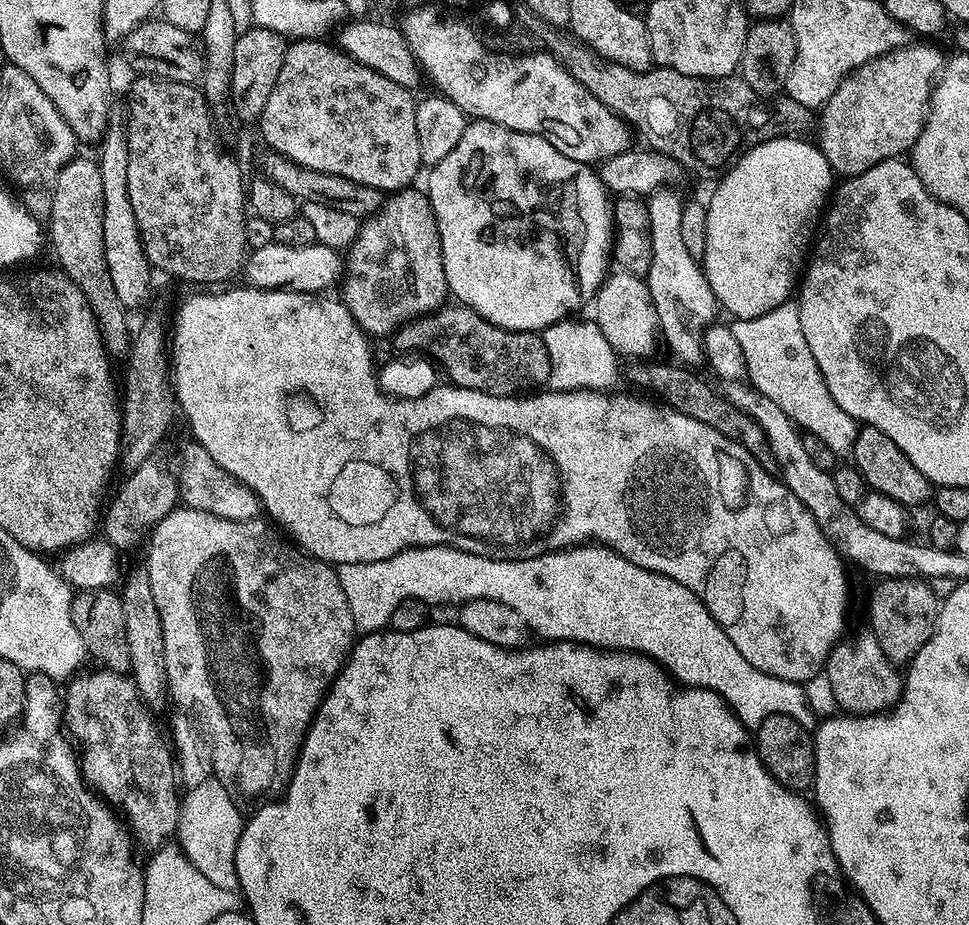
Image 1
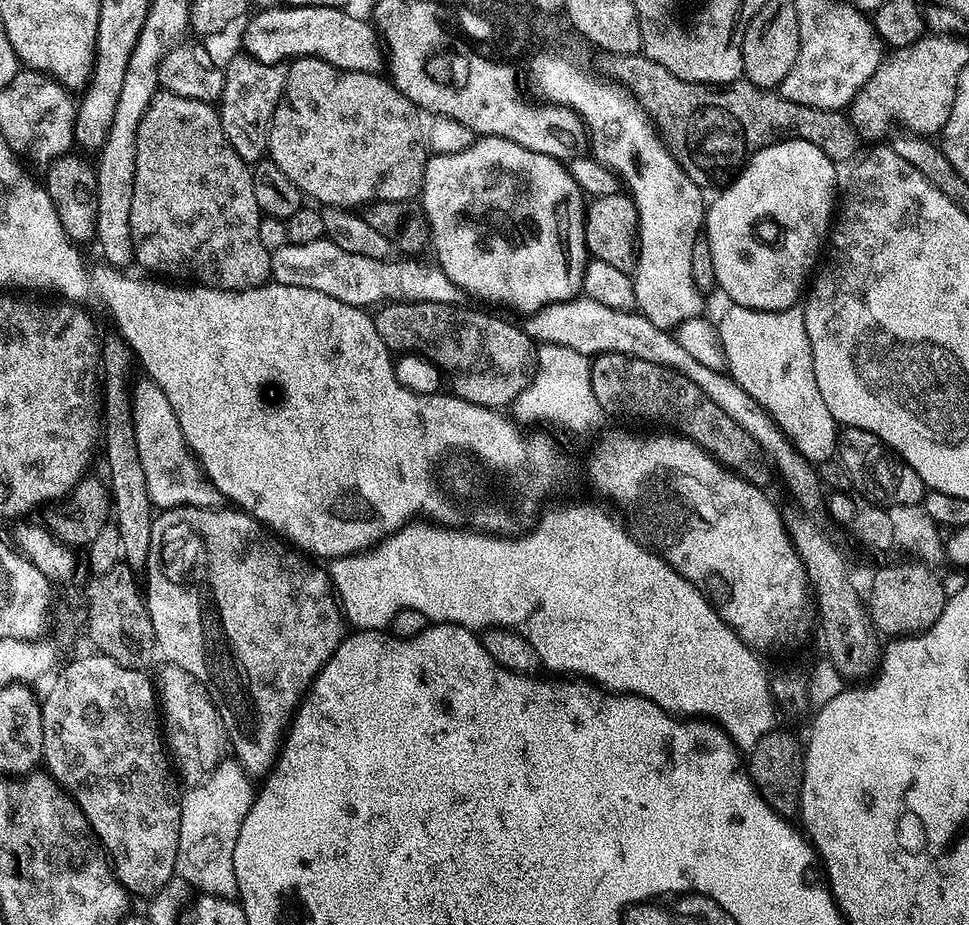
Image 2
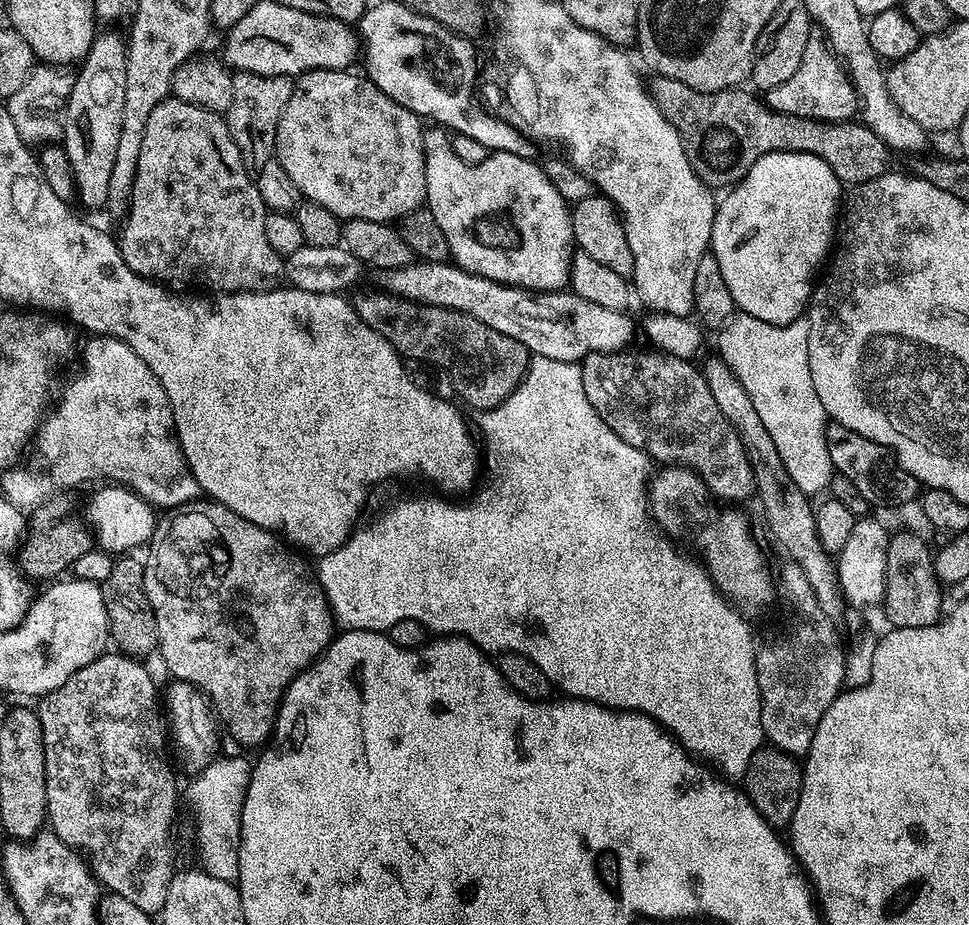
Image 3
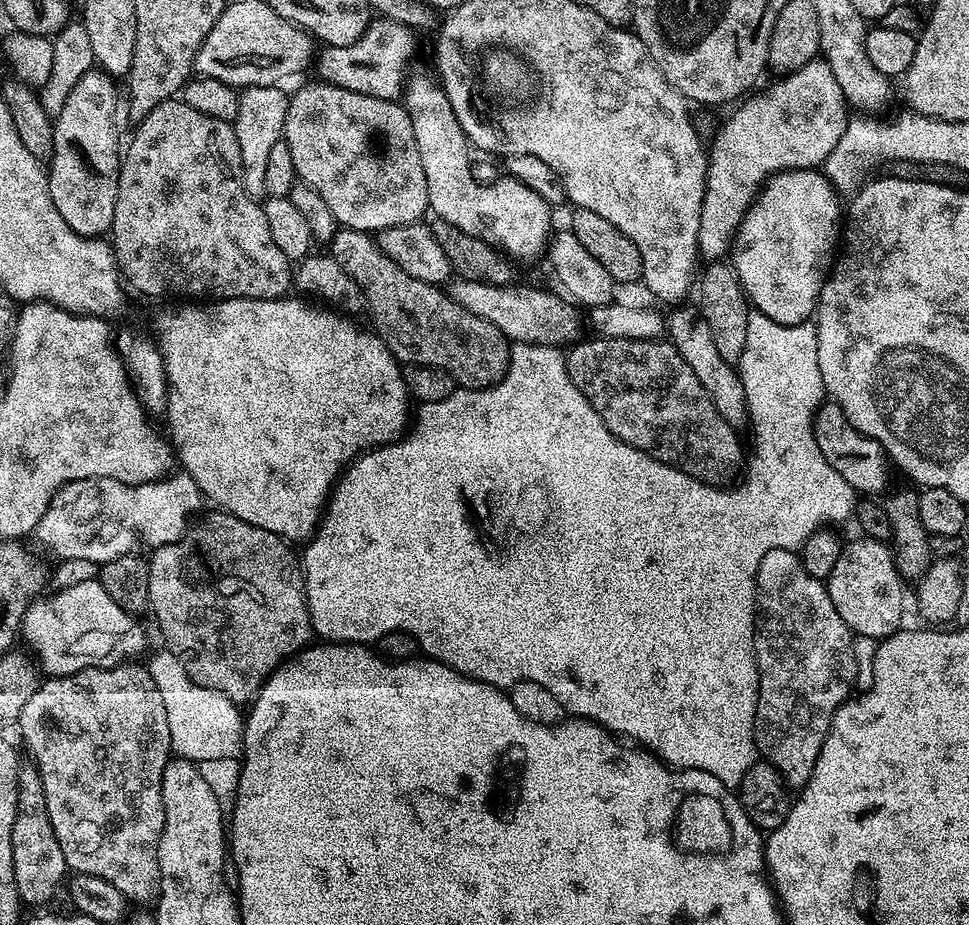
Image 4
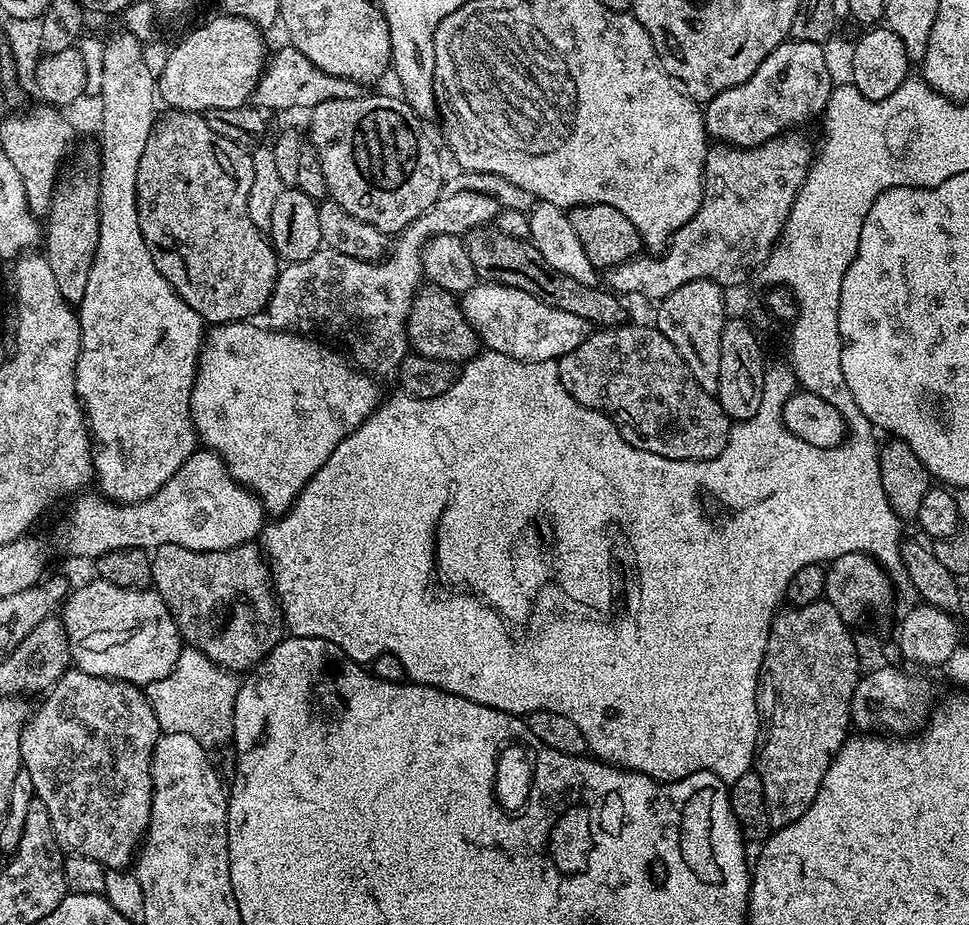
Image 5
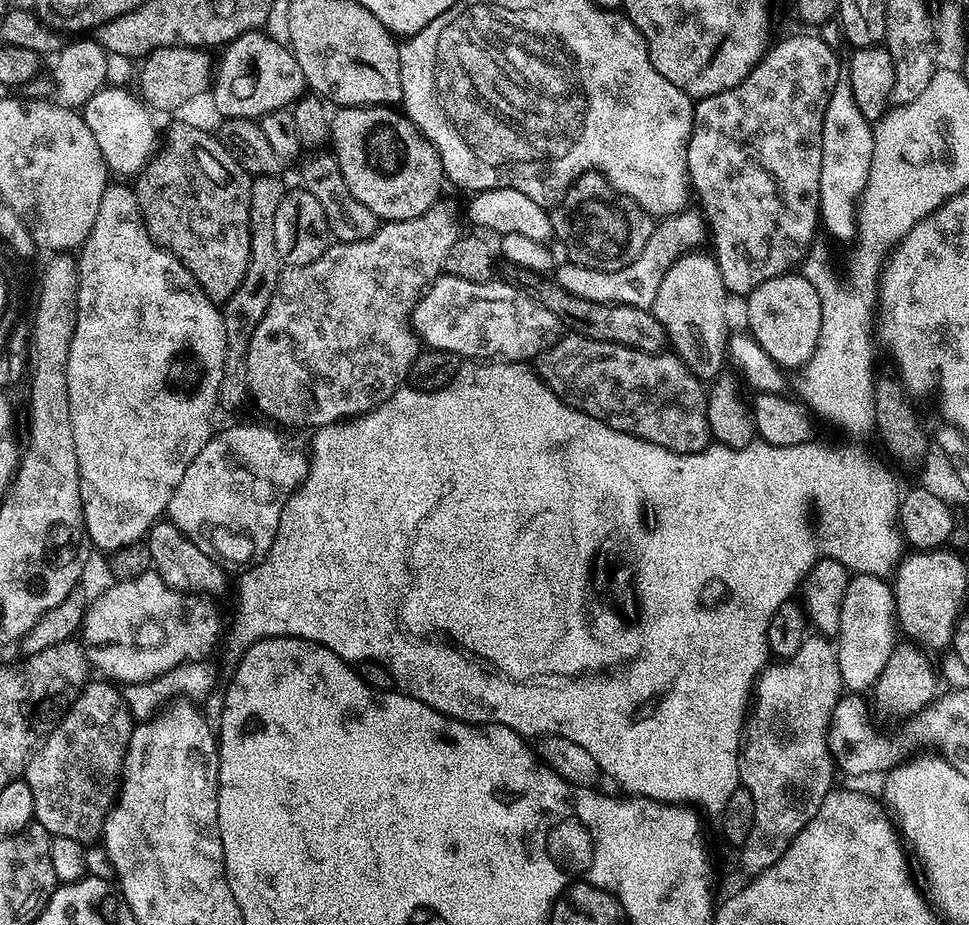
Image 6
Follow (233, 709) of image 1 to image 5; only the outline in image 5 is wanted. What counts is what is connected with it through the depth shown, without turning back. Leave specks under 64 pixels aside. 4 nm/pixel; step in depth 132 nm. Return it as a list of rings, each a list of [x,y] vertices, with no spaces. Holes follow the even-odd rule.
[[[255,543],[243,544],[237,548],[218,550],[217,552],[199,552],[198,550],[190,550],[181,544],[163,544],[161,548],[155,549],[155,551],[151,553],[151,557],[152,588],[166,602],[166,606],[170,610],[170,614],[176,623],[176,628],[180,631],[181,641],[183,641],[187,647],[196,648],[204,654],[210,662],[219,665],[220,668],[230,673],[244,674],[255,668],[260,661],[266,659],[270,654],[270,650],[274,650],[274,646],[278,646],[280,641],[284,639],[286,635],[284,613],[280,611],[280,602],[276,598],[276,590],[272,587],[270,565],[266,559],[265,553],[261,551]]]

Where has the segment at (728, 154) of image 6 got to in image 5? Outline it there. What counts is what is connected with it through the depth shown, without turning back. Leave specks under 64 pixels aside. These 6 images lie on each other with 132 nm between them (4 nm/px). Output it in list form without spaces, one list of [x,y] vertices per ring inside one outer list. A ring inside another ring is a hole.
[[[778,45],[773,52],[738,86],[722,90],[707,101],[703,109],[704,131],[716,142],[735,144],[737,148],[755,148],[767,140],[781,135],[784,129],[784,47]]]

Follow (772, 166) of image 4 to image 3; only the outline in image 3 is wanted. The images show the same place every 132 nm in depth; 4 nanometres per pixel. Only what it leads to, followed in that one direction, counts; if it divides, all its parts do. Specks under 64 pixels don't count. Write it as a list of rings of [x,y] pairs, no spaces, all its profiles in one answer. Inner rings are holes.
[[[816,34],[810,38],[810,42],[806,42],[802,62],[798,65],[798,70],[794,70],[794,75],[786,78],[782,86],[767,89],[766,104],[775,112],[808,120],[821,120],[825,124],[851,121],[858,112],[856,91],[852,88],[852,81],[848,79],[843,64]]]

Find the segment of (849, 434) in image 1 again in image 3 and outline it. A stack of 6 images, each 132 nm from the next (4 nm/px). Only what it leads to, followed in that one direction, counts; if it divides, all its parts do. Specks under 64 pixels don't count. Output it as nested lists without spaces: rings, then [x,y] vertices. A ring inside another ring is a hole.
[[[736,314],[718,336],[718,355],[728,363],[730,370],[734,370],[738,382],[746,386],[746,394],[750,394],[754,410],[758,410],[770,438],[774,438],[778,455],[798,490],[810,498],[823,488],[825,491],[831,485],[834,469],[824,437],[824,407],[818,399],[818,390],[814,390],[814,378],[810,378],[807,319],[771,324],[753,316]]]

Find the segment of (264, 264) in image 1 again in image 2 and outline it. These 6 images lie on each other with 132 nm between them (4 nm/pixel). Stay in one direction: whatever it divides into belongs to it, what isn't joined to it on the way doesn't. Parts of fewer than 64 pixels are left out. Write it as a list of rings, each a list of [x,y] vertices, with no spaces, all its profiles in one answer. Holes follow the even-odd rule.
[[[326,238],[306,242],[305,244],[282,245],[272,254],[271,279],[286,286],[302,286],[306,290],[318,290],[318,294],[330,294],[330,298],[337,298],[347,305],[368,308],[370,304],[379,305],[383,302],[412,303],[414,301],[442,302],[443,304],[459,303],[462,298],[460,285],[450,282],[439,264],[429,262],[423,264],[420,258],[400,258],[404,260],[392,261],[392,258],[375,260],[362,254],[350,254],[350,250],[342,250],[342,246],[334,246]]]

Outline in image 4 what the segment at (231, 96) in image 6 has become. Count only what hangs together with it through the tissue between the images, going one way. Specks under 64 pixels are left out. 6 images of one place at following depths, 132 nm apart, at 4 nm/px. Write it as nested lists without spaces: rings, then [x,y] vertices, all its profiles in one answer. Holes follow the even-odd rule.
[[[383,18],[369,23],[363,36],[350,46],[324,46],[314,60],[314,69],[321,81],[358,94],[366,94],[383,100],[396,100],[401,95],[406,80],[404,67],[412,56],[416,40],[413,29],[393,20]]]

